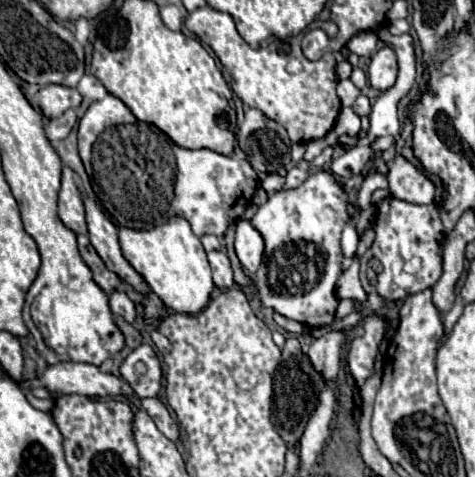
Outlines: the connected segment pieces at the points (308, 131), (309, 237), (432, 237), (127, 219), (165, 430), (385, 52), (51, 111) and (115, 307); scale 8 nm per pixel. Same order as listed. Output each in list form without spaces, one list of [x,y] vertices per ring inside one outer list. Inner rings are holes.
[[[201,7],[189,13],[185,19],[185,27],[193,31],[201,43],[209,45],[215,51],[223,69],[231,77],[233,93],[245,105],[255,107],[263,111],[269,119],[281,123],[287,129],[291,143],[321,139],[333,129],[341,107],[335,93],[335,57],[331,53],[325,53],[321,59],[309,61],[301,53],[303,33],[283,41],[277,39],[265,49],[251,49],[237,33],[233,17],[211,7]]]
[[[327,171],[313,173],[305,183],[301,183],[295,189],[281,189],[275,191],[265,205],[259,207],[259,211],[253,215],[251,225],[263,235],[265,239],[265,257],[263,265],[255,273],[255,287],[261,295],[261,301],[265,307],[285,315],[287,319],[299,321],[311,329],[329,325],[335,317],[337,309],[337,279],[341,275],[341,263],[345,259],[341,251],[341,233],[349,221],[347,215],[347,189],[345,185]]]
[[[387,197],[381,205],[377,205],[377,217],[375,217],[375,241],[379,245],[379,253],[377,253],[377,245],[365,253],[361,257],[361,283],[363,289],[367,293],[379,293],[381,297],[385,297],[389,303],[395,303],[399,299],[405,299],[405,295],[409,293],[419,293],[425,291],[429,287],[433,287],[437,283],[437,279],[443,273],[443,257],[441,257],[441,241],[443,241],[443,233],[445,227],[439,219],[439,207],[435,203],[431,205],[413,205],[395,197]],[[371,257],[379,257],[383,271],[377,279],[377,285],[369,285],[367,281],[367,265]],[[411,257],[421,257],[423,259],[423,267],[419,273],[411,275],[403,271],[405,261],[409,261]]]
[[[107,95],[105,99],[95,101],[79,121],[79,155],[83,163],[93,167],[93,191],[103,209],[117,221],[119,227],[151,229],[167,223],[173,217],[183,217],[189,221],[197,237],[211,233],[221,239],[225,237],[227,227],[243,217],[259,185],[257,173],[249,165],[249,161],[227,157],[211,149],[189,151],[177,147],[155,125],[135,119],[135,115],[125,107],[125,103],[115,95]]]
[[[151,397],[149,401],[141,401],[141,403],[143,403],[145,411],[153,417],[157,429],[159,429],[167,439],[177,441],[179,435],[181,435],[181,433],[179,433],[179,425],[177,425],[177,421],[169,415],[167,407],[165,407],[159,399],[155,399],[155,397]]]
[[[381,47],[371,57],[369,65],[369,81],[377,91],[387,91],[397,79],[397,57],[391,47]]]
[[[47,85],[41,91],[39,96],[39,112],[49,119],[55,119],[63,115],[67,109],[77,109],[81,105],[81,95],[77,89],[63,87],[63,85]]]
[[[113,291],[109,295],[109,307],[115,315],[125,317],[125,321],[129,321],[129,323],[135,321],[135,303],[127,297],[125,291]]]

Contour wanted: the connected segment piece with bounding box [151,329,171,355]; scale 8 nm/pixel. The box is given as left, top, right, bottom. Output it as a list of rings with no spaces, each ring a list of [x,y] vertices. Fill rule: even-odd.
[[[153,329],[153,333],[151,333],[151,339],[153,339],[153,343],[155,343],[155,347],[159,349],[159,353],[169,353],[169,349],[171,349],[171,343],[169,343],[169,339],[165,337],[165,335],[161,335],[157,329]]]

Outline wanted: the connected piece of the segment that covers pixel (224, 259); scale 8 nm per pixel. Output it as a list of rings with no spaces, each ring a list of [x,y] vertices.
[[[223,251],[209,253],[209,263],[211,263],[211,269],[213,269],[213,281],[221,291],[235,287],[231,263],[229,263],[229,257]]]

